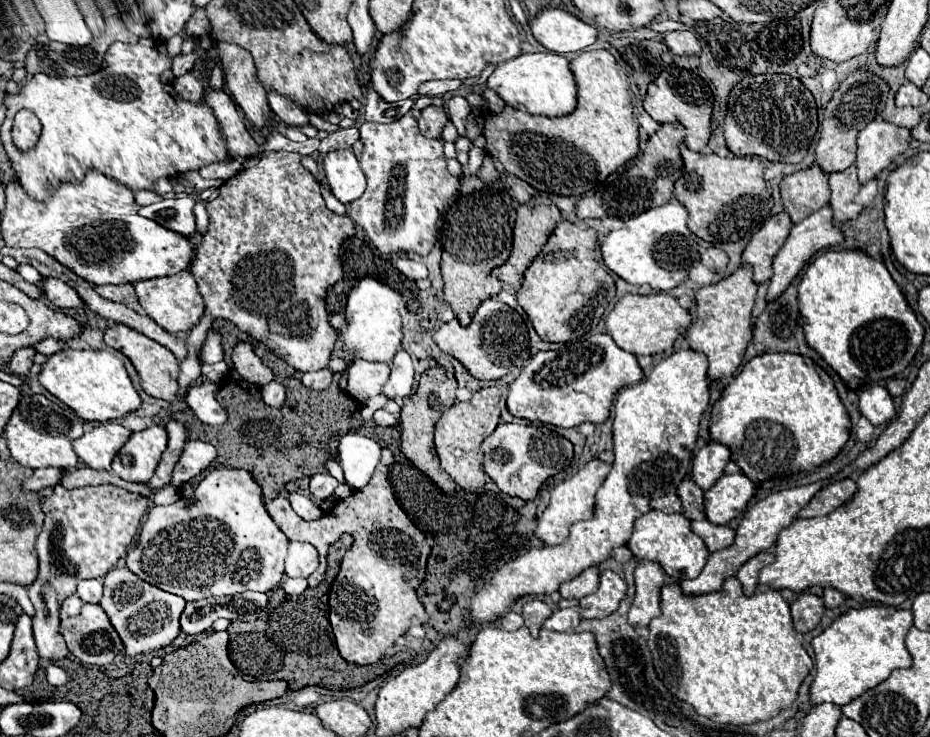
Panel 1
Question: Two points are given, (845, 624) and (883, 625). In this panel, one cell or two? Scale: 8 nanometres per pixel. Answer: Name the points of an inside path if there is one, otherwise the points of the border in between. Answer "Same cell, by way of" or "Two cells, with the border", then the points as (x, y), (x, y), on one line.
Same cell, by way of (864, 620)

